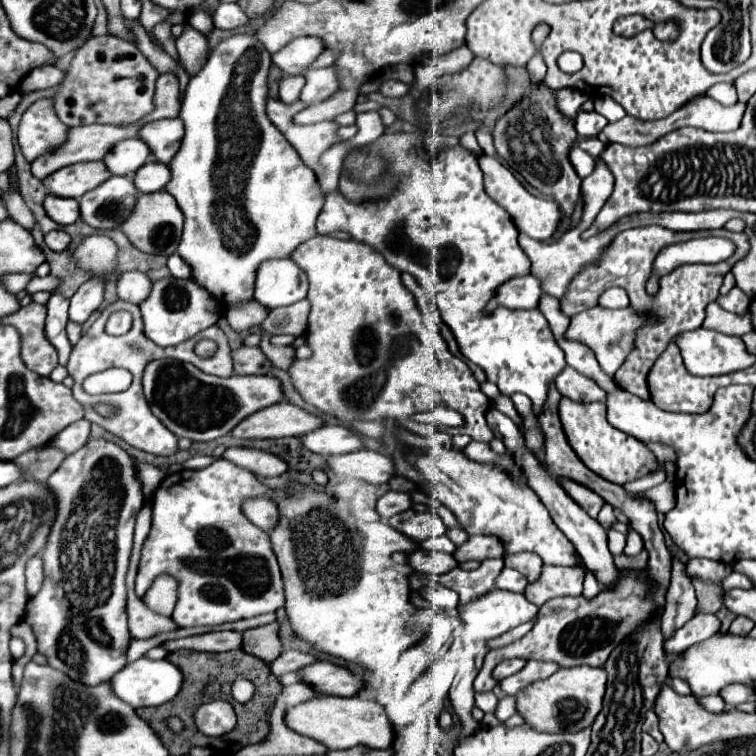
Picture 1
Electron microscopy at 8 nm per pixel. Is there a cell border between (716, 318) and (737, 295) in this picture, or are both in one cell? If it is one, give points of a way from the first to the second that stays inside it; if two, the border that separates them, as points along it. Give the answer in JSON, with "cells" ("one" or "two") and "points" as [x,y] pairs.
{"cells":"two","points":[[716,301],[721,309],[731,313],[743,314],[746,313],[749,307]]}

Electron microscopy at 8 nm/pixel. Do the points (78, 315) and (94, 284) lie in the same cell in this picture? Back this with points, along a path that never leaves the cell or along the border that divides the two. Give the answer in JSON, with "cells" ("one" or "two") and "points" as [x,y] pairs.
{"cells":"one","points":[[83,306]]}

